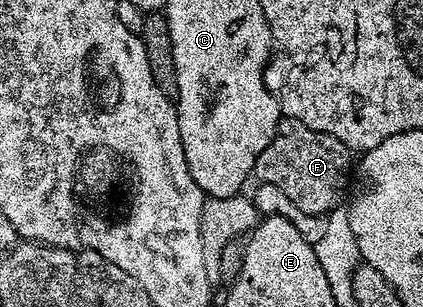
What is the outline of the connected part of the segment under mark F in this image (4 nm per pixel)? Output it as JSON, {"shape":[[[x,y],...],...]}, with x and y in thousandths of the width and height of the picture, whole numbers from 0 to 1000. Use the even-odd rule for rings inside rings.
{"shape":[[[669,384],[662,388],[636,476],[617,489],[617,515],[608,515],[598,573],[615,599],[655,606],[655,619],[664,619],[664,632],[674,632],[690,658],[702,658],[712,684],[730,697],[771,704],[823,648],[825,590],[835,573],[835,495],[816,476],[816,463],[787,450],[787,436],[768,436],[759,423],[730,423],[721,397]]]}

